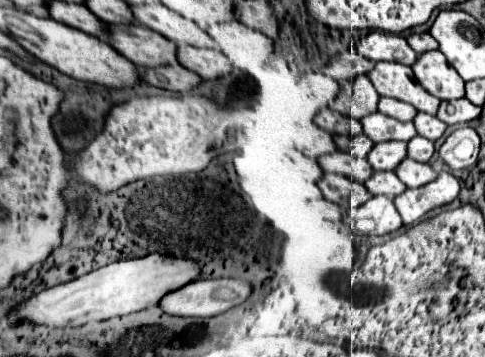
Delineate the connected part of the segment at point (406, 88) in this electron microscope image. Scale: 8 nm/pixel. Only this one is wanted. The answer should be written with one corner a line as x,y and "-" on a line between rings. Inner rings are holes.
379,61
375,63
373,71
367,73
367,77
381,97
393,97
393,99
411,103
417,111
425,111
429,115
437,113
437,107
441,101
431,93
427,93
415,81
411,67
397,65
395,61
393,63

